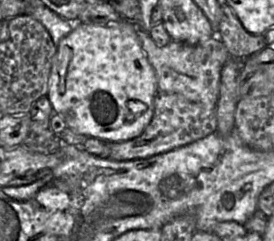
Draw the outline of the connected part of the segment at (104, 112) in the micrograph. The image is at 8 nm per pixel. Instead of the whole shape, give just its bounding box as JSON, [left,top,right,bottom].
[47,19,157,142]

